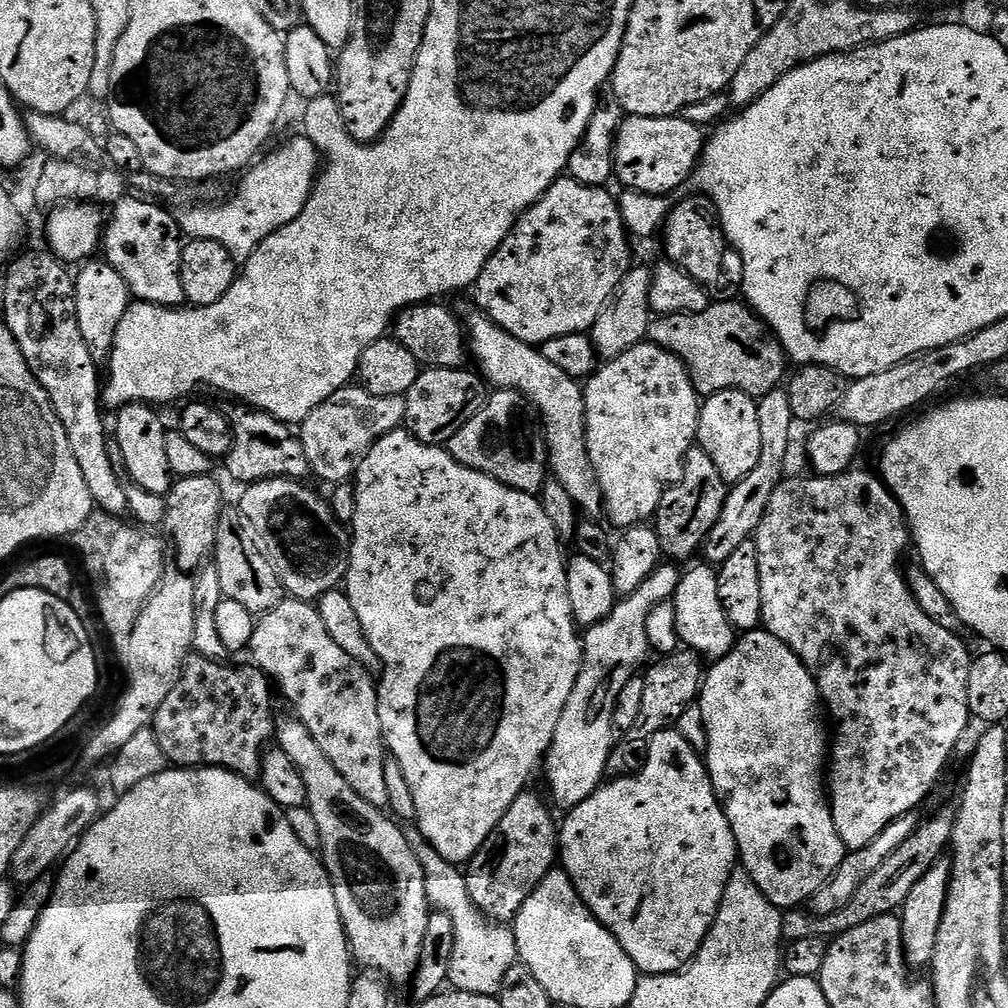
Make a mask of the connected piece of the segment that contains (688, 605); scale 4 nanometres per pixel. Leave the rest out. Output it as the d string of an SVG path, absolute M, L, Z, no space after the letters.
M700 562L697 568L685 571L681 575L674 603L676 605L676 633L680 636L680 644L701 658L715 662L721 660L736 645L738 633L726 618L722 610L722 602L718 598L717 569L707 563Z

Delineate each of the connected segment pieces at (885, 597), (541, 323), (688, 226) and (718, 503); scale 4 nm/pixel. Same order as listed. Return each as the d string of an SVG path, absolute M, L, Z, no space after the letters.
M849 470L849 471L846 471L846 472L843 472L843 473L842 473L842 474L841 474L841 476L816 476L816 477L815 477L815 478L811 478L811 479L812 479L812 480L791 480L791 478L785 478L785 479L783 479L783 480L781 480L781 482L780 482L780 484L779 484L779 485L778 485L778 486L777 486L777 488L776 488L776 489L775 489L775 490L774 490L774 494L770 494L770 506L766 506L766 514L762 514L762 522L758 522L758 530L757 530L757 531L756 531L756 534L755 534L755 537L754 537L754 543L755 543L755 545L756 545L756 553L757 553L757 554L758 554L758 582L760 582L760 583L761 583L761 584L762 584L762 628L763 628L763 631L766 631L766 632L768 632L768 633L770 633L770 634L771 634L771 635L772 635L772 636L773 636L773 637L774 637L774 638L778 638L778 639L779 639L779 640L781 640L781 642L783 642L783 644L785 644L785 645L786 645L786 646L787 646L787 647L788 647L788 648L789 648L789 650L790 650L790 651L792 651L792 653L793 653L793 654L795 654L795 656L797 656L797 658L799 658L799 660L800 660L800 661L802 661L802 662L803 662L803 663L804 663L804 664L805 664L805 665L806 665L806 667L808 667L808 672L809 672L809 673L810 673L810 674L811 674L811 675L812 675L812 676L813 676L813 677L814 677L814 679L816 679L816 689L818 689L818 690L819 690L819 691L820 691L820 699L821 699L821 701L822 701L822 704L823 704L823 707L824 707L824 708L825 708L825 709L826 709L826 712L827 712L827 707L828 707L828 712L829 712L829 714L830 714L830 715L832 715L832 724L831 724L831 720L830 720L830 728L831 728L831 731L832 731L832 728L833 728L833 730L834 730L834 731L836 731L836 741L835 741L835 740L834 740L834 739L833 739L833 740L832 740L832 741L831 741L831 744L830 744L830 767L829 767L829 768L828 768L828 769L827 769L827 772L826 772L826 795L827 795L827 798L828 798L828 802L829 802L829 805L830 805L830 807L831 807L831 809L832 809L832 817L833 817L833 818L834 818L834 826L835 826L835 827L836 827L836 833L837 833L837 834L838 834L838 838L840 838L840 839L841 839L841 840L842 840L842 842L843 842L843 843L844 843L844 847L845 847L845 849L848 849L848 850L851 850L851 851L858 851L858 850L862 850L862 848L863 848L863 847L866 847L866 846L870 846L870 844L871 844L871 843L872 843L872 842L874 842L874 838L878 838L878 834L882 834L882 830L886 830L886 826L890 826L890 822L894 822L894 821L895 821L895 820L897 820L897 819L898 819L898 818L902 818L902 817L903 817L903 816L905 816L905 814L906 814L906 813L907 813L907 812L916 812L916 811L917 811L917 809L919 809L919 807L918 807L918 806L919 806L919 804L920 804L920 803L922 803L922 802L923 802L923 800L924 800L924 799L926 799L926 798L927 798L927 796L928 796L928 795L930 795L930 794L931 794L931 792L932 792L932 787L934 787L934 786L935 786L935 784L936 784L936 779L938 779L938 778L939 778L939 776L940 776L940 775L942 775L942 774L943 774L943 772L944 772L944 767L946 767L946 766L947 766L947 764L948 764L948 759L950 759L950 758L951 758L951 756L952 756L952 751L954 751L954 750L955 750L955 748L956 748L956 747L958 747L958 746L959 746L959 744L960 744L960 739L962 739L962 738L963 738L963 736L964 736L964 731L966 731L966 730L967 730L967 728L968 728L968 724L969 724L969 725L970 725L970 713L969 713L969 711L968 711L968 703L967 703L967 702L966 702L966 686L967 686L967 684L968 684L968 683L970 683L970 666L971 666L971 665L972 665L972 662L973 662L973 659L974 659L974 656L973 656L973 653L971 653L971 654L970 654L970 653L968 653L968 648L967 648L967 646L966 646L966 645L964 645L964 644L963 644L963 642L962 642L962 641L960 641L960 640L959 640L959 639L960 639L960 638L961 638L961 637L960 637L960 636L959 636L959 635L957 635L957 633L954 633L954 632L951 632L951 631L950 631L950 630L942 630L942 626L938 626L938 622L934 622L934 621L933 621L933 620L931 620L931 619L930 619L930 618L926 618L926 614L925 614L925 613L924 613L924 611L923 611L923 610L922 610L922 606L918 606L918 602L917 602L917 601L916 601L916 599L915 599L915 598L914 598L914 594L913 594L913 593L912 593L912 592L911 592L911 591L910 591L910 590L909 590L909 588L908 588L908 581L907 581L907 579L906 579L906 576L905 576L905 573L904 573L904 572L903 572L903 571L902 571L902 568L901 568L901 572L900 572L900 555L902 555L902 554L903 554L903 552L904 552L904 547L906 547L906 546L907 546L907 547L909 547L909 544L910 544L910 533L909 533L909 530L908 530L908 521L907 521L907 520L905 520L905 518L904 518L904 512L903 512L903 510L901 510L901 509L900 509L900 501L899 501L899 500L897 500L897 499L896 499L896 497L895 497L895 496L893 496L893 494L892 494L892 491L890 491L890 489L889 489L889 488L887 488L887 486L886 486L886 485L884 485L884 482L883 482L883 480L881 480L881 479L880 479L880 477L879 477L879 475L876 475L876 474L873 474L873 473L872 473L872 476L871 476L871 474L870 474L870 473L868 473L868 472L856 472L856 471L857 471L857 470Z
M561 178L544 191L543 196L531 204L525 210L520 219L516 221L512 232L502 242L502 246L498 246L496 253L489 258L486 266L482 270L482 274L476 280L474 285L474 293L476 292L476 304L481 313L497 324L503 332L513 337L515 340L521 340L529 346L539 346L550 342L550 338L562 338L570 334L584 334L592 329L594 322L602 314L602 310L607 308L612 296L616 292L616 287L622 282L622 278L629 270L634 267L632 260L632 248L628 245L630 235L628 229L624 227L623 218L620 217L620 209L618 200L615 195L613 197L608 190L604 188L590 188L585 184L579 184L577 180L571 178Z
M703 199L676 202L662 227L664 252L671 263L678 265L699 284L711 286L724 272L726 237L713 209Z
M693 446L684 459L684 474L665 492L654 517L654 527L658 534L660 551L669 561L681 562L699 553L704 540L714 530L714 522L722 514L722 506L728 497L729 485L714 470L710 454L698 446Z

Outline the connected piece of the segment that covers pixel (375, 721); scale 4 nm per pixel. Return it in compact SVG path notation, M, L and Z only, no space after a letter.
M283 599L257 621L249 651L255 667L278 682L294 707L295 719L307 728L343 780L373 808L387 809L386 745L380 733L377 685L371 673L330 638L319 609L309 601Z

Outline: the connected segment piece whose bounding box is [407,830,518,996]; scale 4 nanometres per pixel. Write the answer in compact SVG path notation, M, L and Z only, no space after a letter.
M418 830L407 833L410 846L424 871L426 898L435 911L448 915L454 928L454 958L450 958L448 984L457 992L496 996L500 990L506 970L517 963L516 937L507 927L497 926L484 919L474 906L464 881L465 873L459 867L446 862L440 854L429 846L423 834Z

